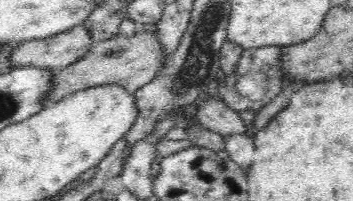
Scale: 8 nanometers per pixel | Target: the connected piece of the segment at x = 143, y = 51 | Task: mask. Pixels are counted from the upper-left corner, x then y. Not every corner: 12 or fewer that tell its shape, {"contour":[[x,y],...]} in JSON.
{"contour":[[157,31],[94,43],[53,71],[47,100],[99,85],[134,95],[156,78]]}

